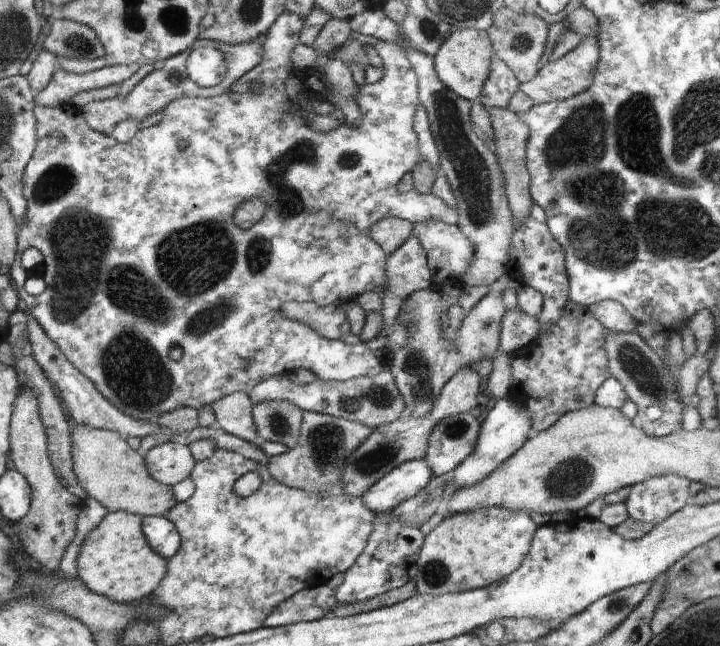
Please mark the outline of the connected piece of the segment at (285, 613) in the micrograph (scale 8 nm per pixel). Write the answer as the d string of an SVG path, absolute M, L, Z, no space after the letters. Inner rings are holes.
M327 584L316 585L293 594L264 619L264 627L281 627L313 621L329 615L337 605L335 590Z

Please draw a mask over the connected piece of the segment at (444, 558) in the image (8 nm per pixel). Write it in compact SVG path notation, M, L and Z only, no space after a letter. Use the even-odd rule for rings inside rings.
M486 506L480 510L468 511L465 513L458 513L453 515L447 515L438 526L436 526L426 537L424 537L420 552L417 556L417 573L414 576L415 579L415 590L418 595L443 595L446 593L461 593L464 591L471 591L474 589L481 589L485 586L491 585L492 583L498 582L508 575L511 575L515 570L520 568L522 561L531 547L531 540L535 530L537 529L537 524L531 519L530 512L522 510L511 511L499 506Z

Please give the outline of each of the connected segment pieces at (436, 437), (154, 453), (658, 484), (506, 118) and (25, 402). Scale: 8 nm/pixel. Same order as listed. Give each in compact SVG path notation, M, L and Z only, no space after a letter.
M474 412L460 413L439 420L430 431L425 455L423 456L425 463L431 470L432 477L446 475L451 470L454 470L456 466L460 465L461 462L472 452L472 450L476 448L480 429L481 423L476 419L476 413Z
M171 440L152 447L144 458L150 476L169 487L187 479L196 464L187 445Z
M660 475L631 486L625 500L629 517L658 525L690 502L689 478Z
M508 107L487 108L491 116L493 140L495 146L493 151L497 155L497 161L502 169L505 189L508 197L509 207L513 214L515 228L529 215L533 200L529 191L531 176L529 175L525 162L527 161L527 140L529 137L528 125L522 120L519 114L512 112Z
M24 385L16 398L16 414L12 414L12 464L31 483L31 510L19 522L18 544L26 555L39 566L59 571L63 557L77 533L81 500L73 495L57 478L51 466L46 435L42 426L40 406L32 387Z

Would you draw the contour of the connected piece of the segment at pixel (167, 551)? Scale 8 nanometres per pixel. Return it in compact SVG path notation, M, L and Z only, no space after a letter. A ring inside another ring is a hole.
M143 517L141 525L152 550L166 560L177 553L181 536L173 522L166 517Z

